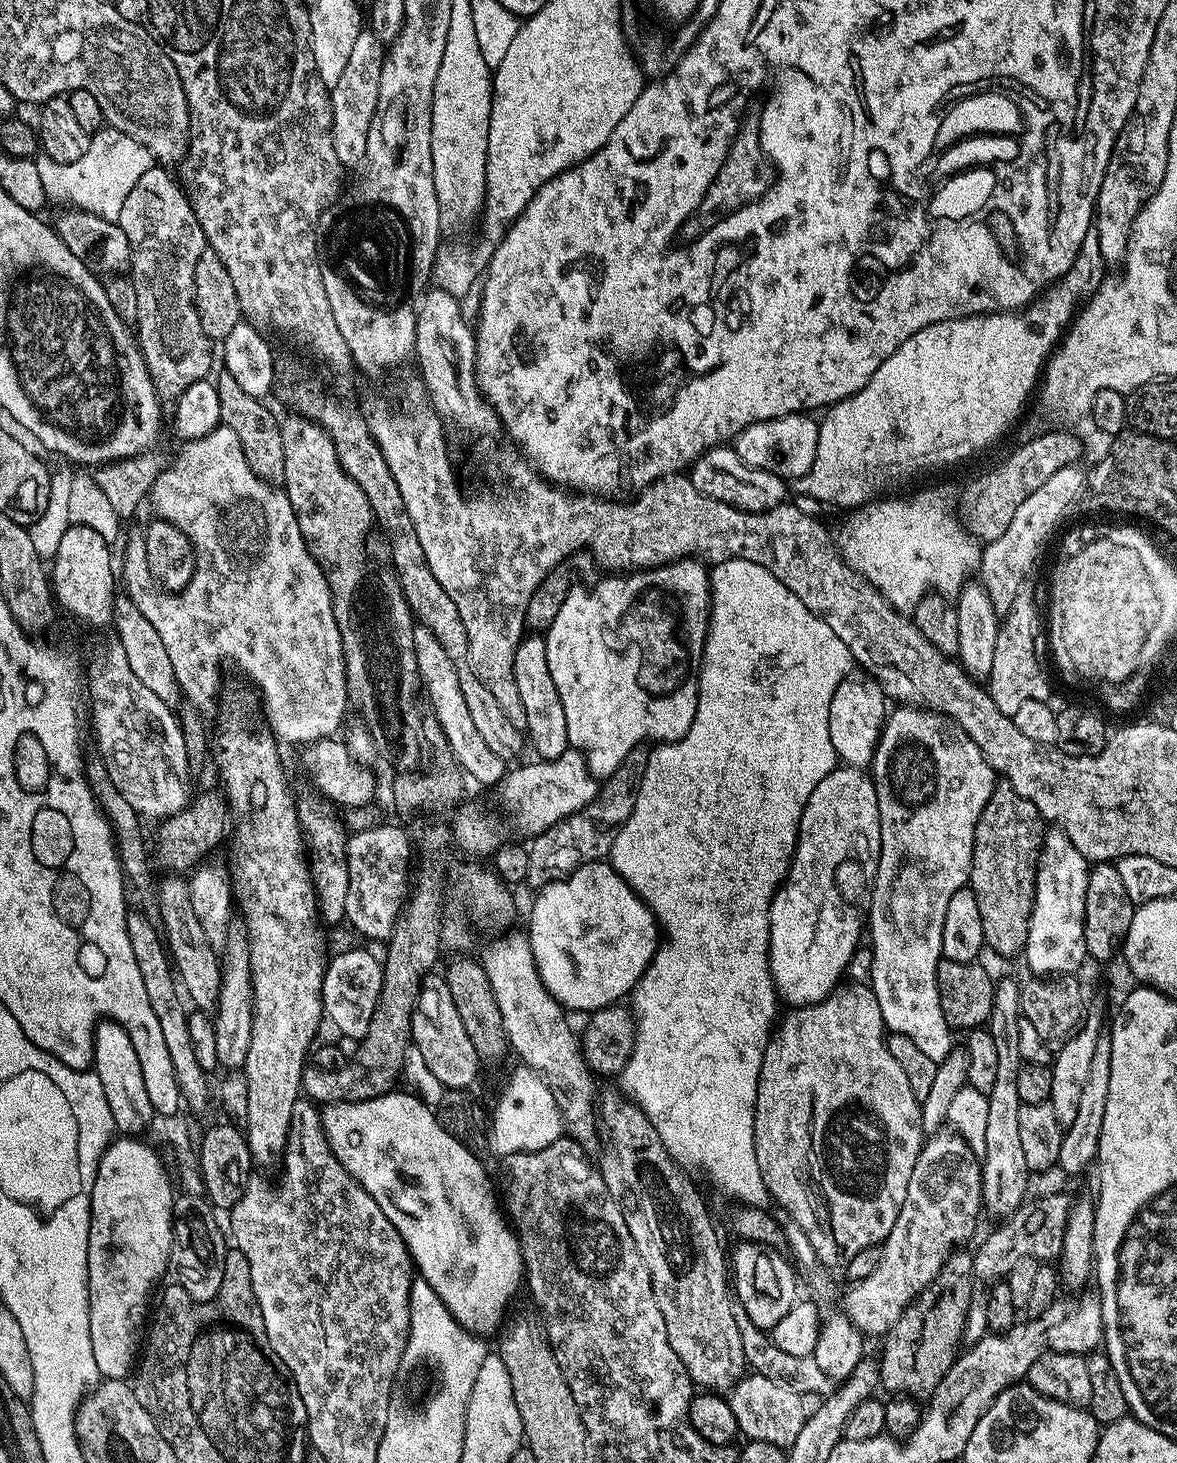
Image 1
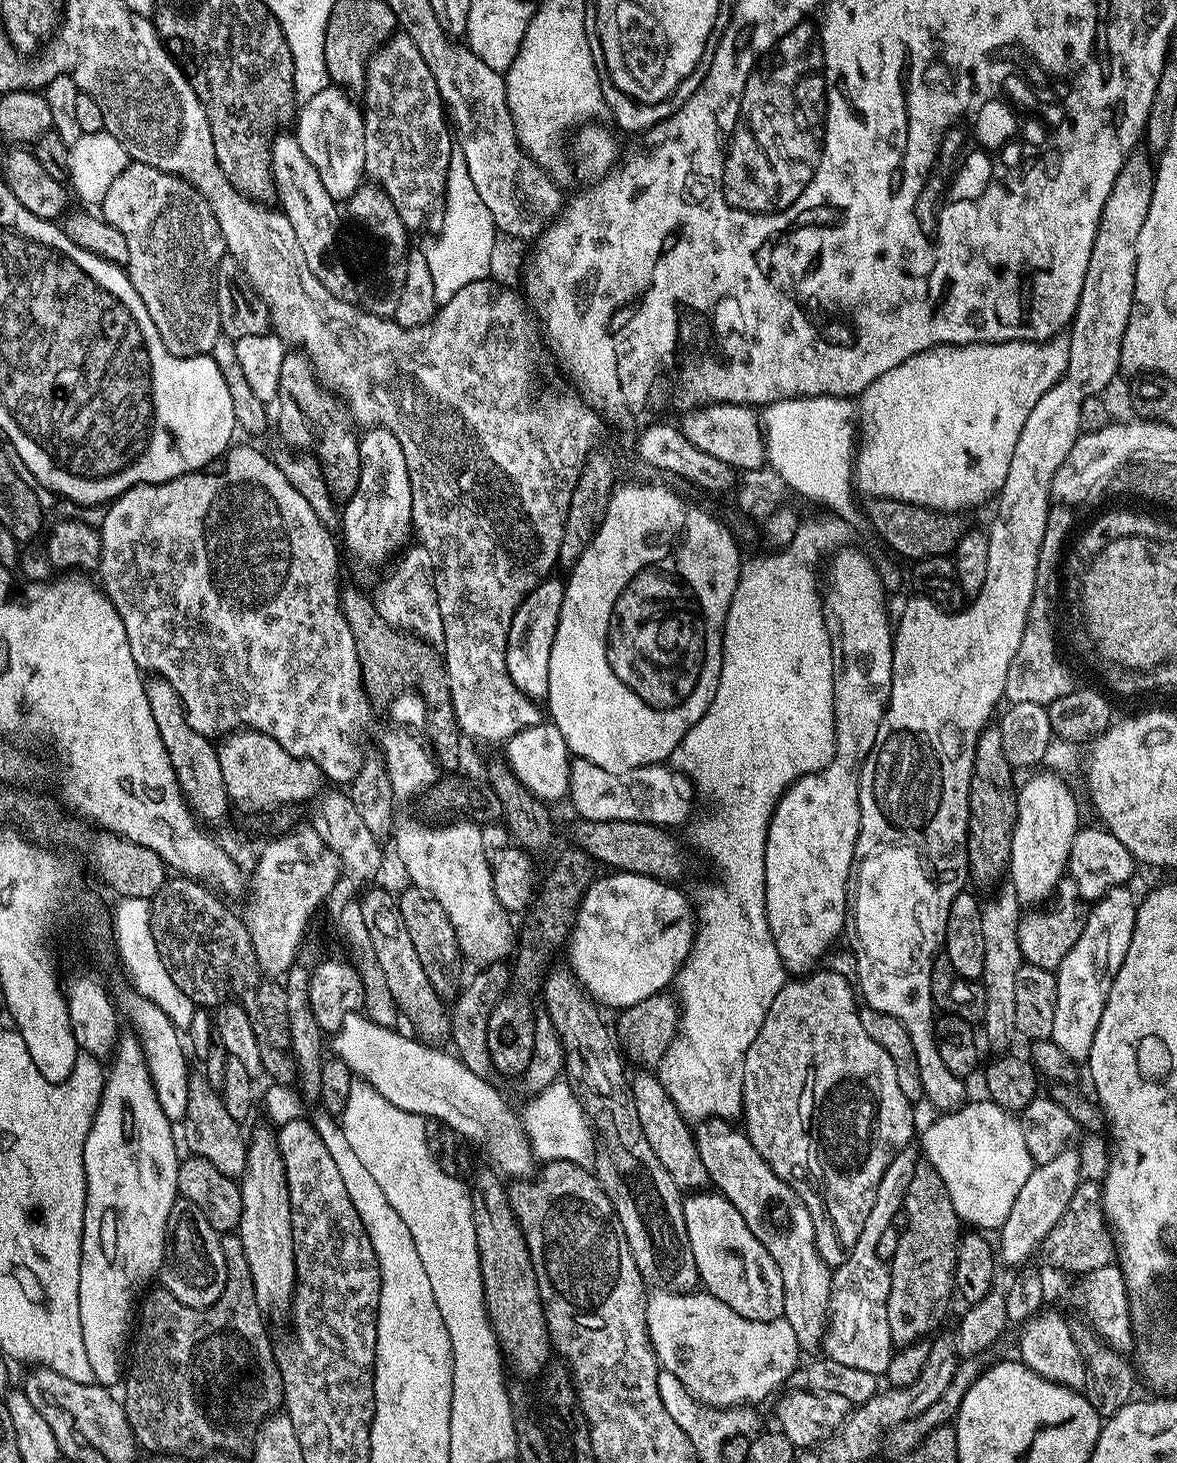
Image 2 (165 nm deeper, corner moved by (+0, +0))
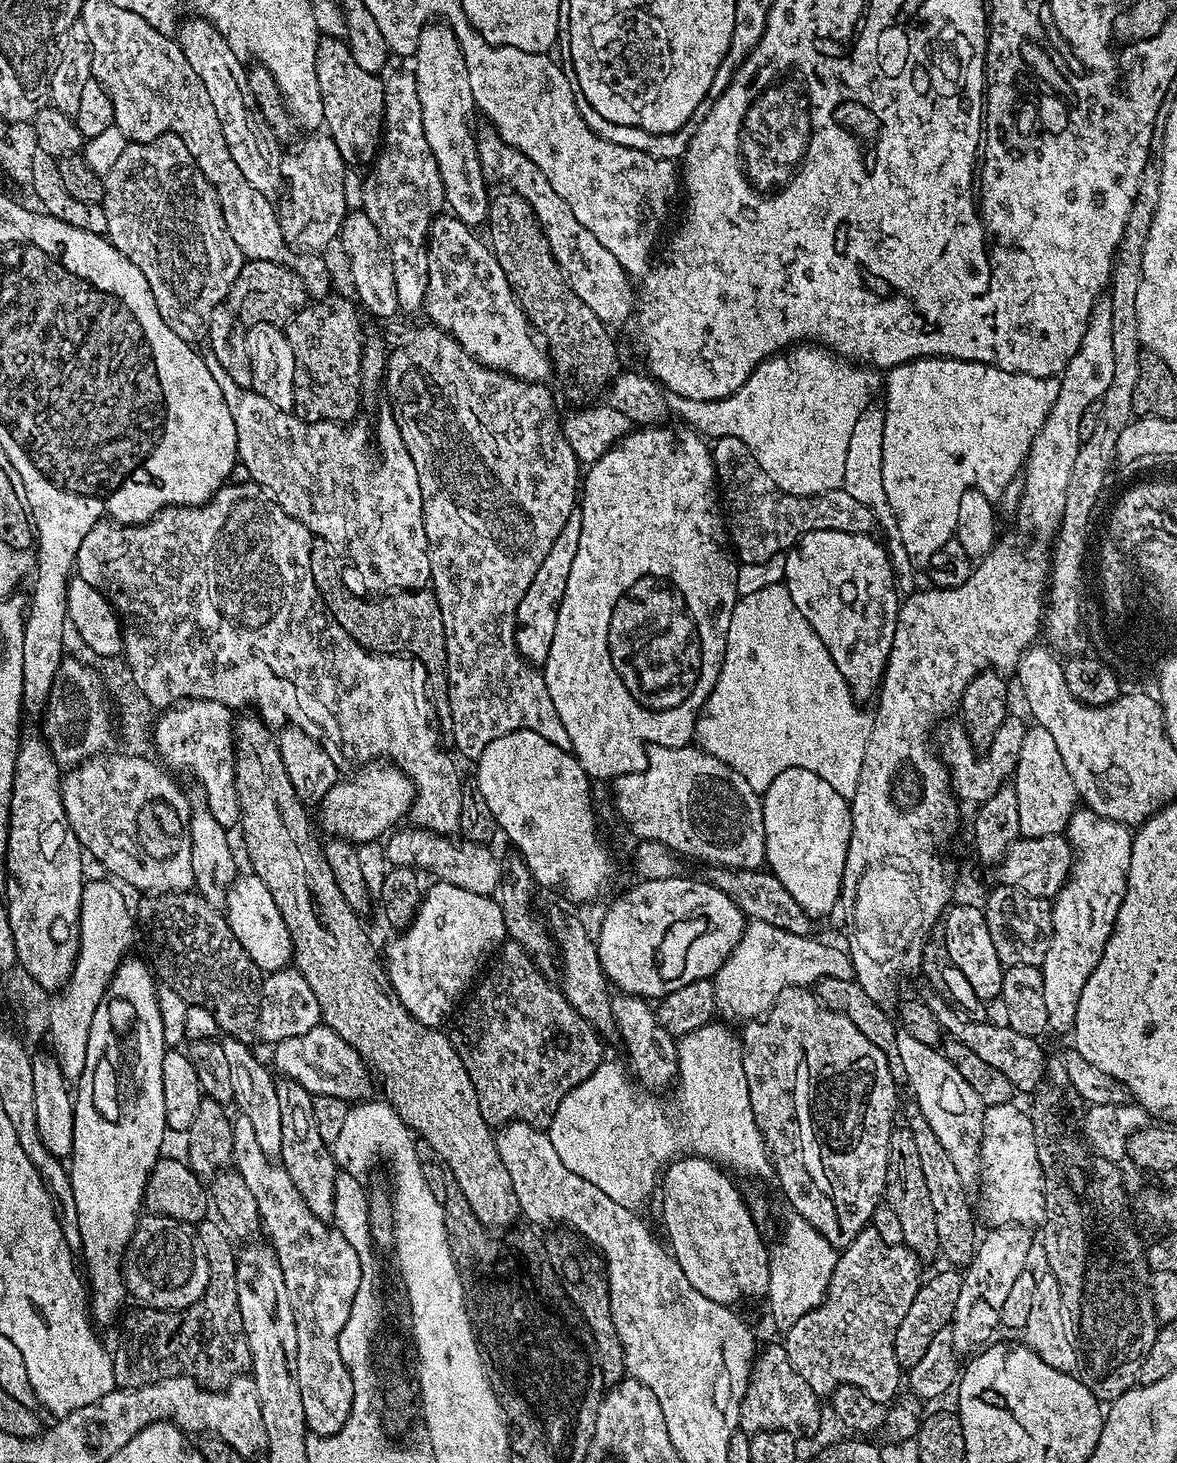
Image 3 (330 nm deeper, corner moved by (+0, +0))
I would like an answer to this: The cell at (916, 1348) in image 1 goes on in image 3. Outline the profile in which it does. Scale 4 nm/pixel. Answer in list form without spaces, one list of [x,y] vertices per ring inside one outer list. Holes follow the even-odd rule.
[[[893,1131],[888,1147],[888,1169],[886,1170],[886,1186],[884,1187],[883,1203],[894,1210],[894,1215],[902,1225],[903,1245],[909,1248],[921,1261],[939,1253],[938,1225],[934,1223],[934,1205],[930,1203],[930,1190],[926,1190],[926,1178],[922,1175],[922,1165],[918,1159],[918,1149],[914,1146],[911,1131]]]

